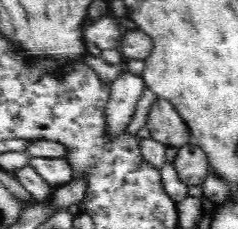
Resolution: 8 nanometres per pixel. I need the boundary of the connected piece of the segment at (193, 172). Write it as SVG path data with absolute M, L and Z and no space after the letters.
M187 146L187 148L183 148L183 152L179 148L173 163L178 179L183 184L201 186L207 180L209 164L207 164L207 156L203 156L201 148Z

